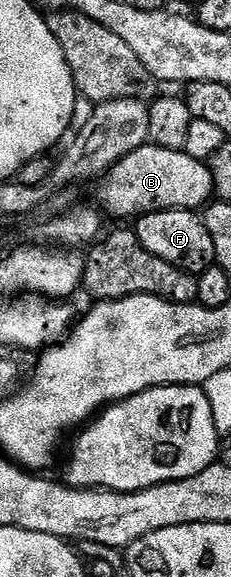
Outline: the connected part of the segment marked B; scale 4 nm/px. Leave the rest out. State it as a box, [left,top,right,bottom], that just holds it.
[94,143,215,219]

